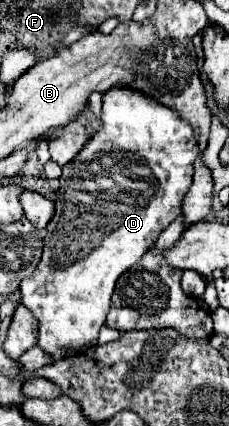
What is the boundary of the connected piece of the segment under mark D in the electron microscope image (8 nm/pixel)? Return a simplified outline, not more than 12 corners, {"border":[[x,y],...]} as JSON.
{"border":[[132,88],[62,168],[20,284],[38,346],[96,342],[182,214],[198,144]]}

